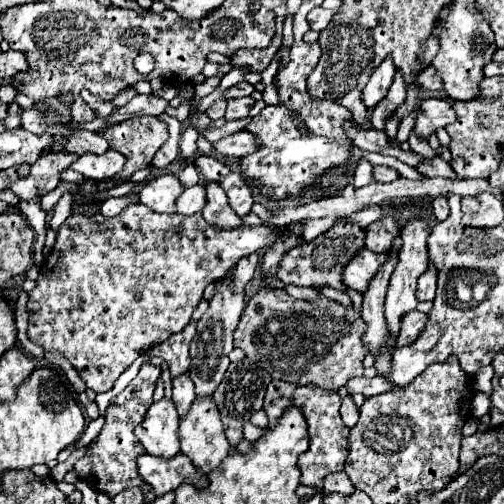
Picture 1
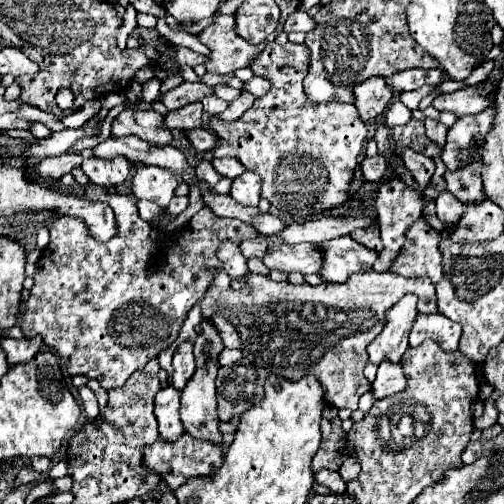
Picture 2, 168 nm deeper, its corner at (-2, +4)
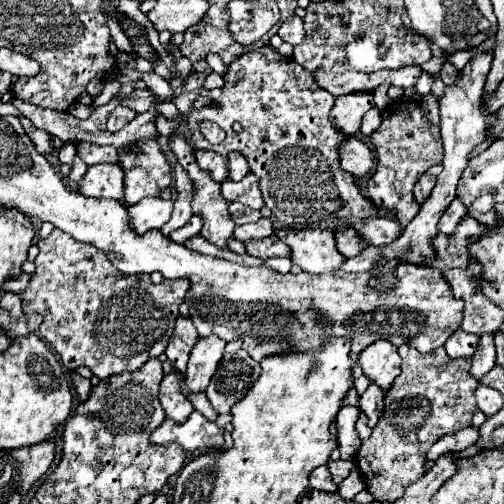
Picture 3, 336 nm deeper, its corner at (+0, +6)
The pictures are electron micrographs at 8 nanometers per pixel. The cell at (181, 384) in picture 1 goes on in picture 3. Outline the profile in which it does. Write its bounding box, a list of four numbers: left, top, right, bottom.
[166,314,198,372]

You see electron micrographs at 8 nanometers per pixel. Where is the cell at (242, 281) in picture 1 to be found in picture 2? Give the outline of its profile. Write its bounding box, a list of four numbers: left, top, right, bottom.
[242,238,266,258]

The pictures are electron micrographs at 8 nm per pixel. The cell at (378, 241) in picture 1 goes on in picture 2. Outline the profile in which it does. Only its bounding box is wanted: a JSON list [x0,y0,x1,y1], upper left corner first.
[350,224,382,250]

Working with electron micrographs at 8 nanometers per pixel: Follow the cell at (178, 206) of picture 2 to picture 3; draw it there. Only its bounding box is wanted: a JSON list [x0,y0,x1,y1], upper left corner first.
[128,198,174,234]

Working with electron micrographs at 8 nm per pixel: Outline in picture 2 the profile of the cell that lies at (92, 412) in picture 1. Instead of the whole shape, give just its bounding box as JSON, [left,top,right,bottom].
[78,386,100,424]

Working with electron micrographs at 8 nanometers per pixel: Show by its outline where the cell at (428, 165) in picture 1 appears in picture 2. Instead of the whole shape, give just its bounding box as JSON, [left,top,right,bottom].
[444,162,484,202]

